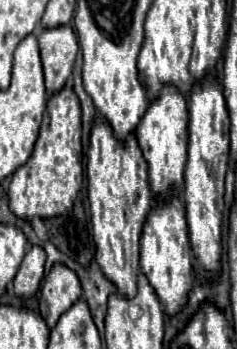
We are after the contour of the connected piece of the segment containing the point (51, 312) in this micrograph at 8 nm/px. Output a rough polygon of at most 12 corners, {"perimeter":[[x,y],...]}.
{"perimeter":[[53,265],[39,311],[47,327],[81,297],[77,275]]}

